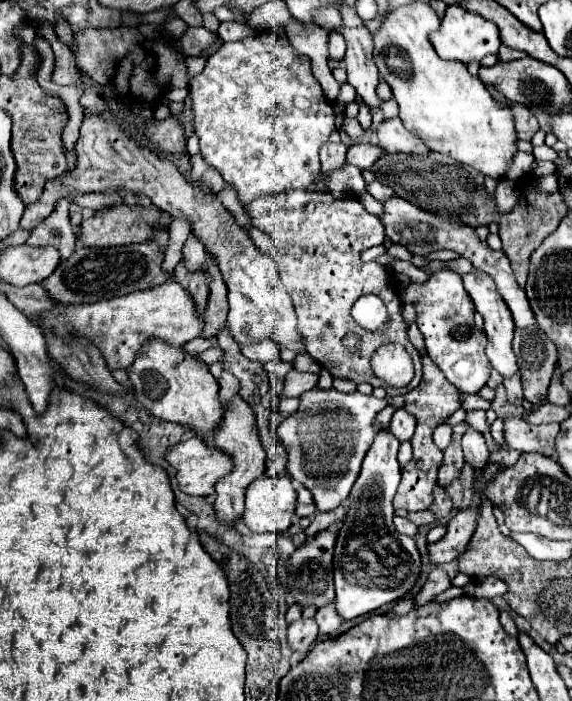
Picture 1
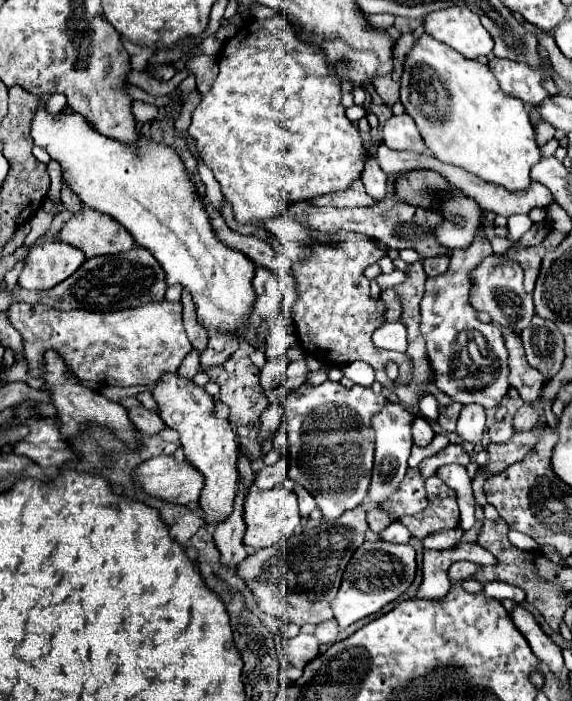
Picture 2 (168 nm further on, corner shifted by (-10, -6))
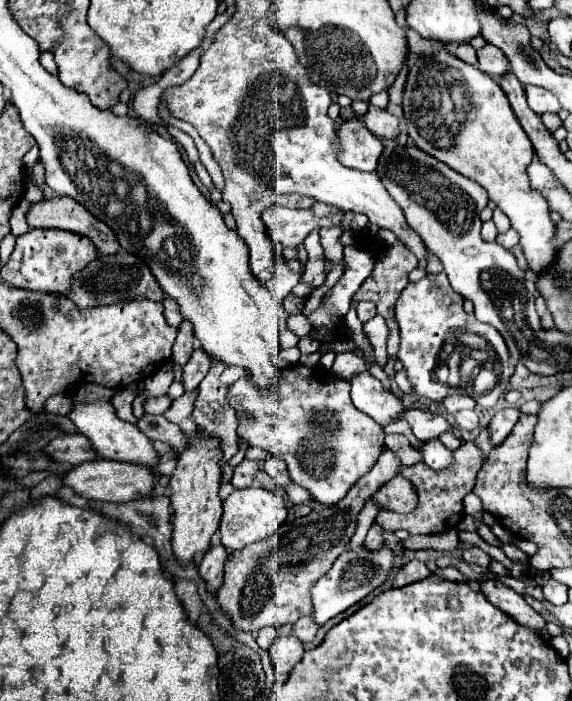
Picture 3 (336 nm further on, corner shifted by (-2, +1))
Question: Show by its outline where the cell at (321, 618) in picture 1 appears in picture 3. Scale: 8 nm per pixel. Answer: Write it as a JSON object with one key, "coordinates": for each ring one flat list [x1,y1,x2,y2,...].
{"coordinates":[[303,616,303,618,299,618,295,624,293,624,293,636,295,638,299,638,303,644,307,644,307,642,311,642,313,638,315,638,315,634,317,634,317,630,319,630,319,626,313,622,313,620,309,620,309,616]]}

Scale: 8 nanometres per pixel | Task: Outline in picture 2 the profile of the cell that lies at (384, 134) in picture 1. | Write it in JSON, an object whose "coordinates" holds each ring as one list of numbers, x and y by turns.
{"coordinates":[[403,113,399,117,391,117,383,125,383,143,389,149,395,151,413,151,413,153,425,153,427,145,415,125,415,121]]}

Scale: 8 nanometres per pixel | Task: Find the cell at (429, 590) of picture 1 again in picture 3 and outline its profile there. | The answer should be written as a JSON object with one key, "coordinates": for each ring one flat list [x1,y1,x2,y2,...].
{"coordinates":[[469,548,469,550,465,550,463,552,463,560,465,562,471,562,471,564,479,564,479,566,483,566,483,568,487,568,489,566,489,562,493,560,487,552,483,552,481,548]]}

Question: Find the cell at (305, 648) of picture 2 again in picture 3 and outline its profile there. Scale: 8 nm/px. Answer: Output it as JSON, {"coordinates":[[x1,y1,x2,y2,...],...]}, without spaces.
{"coordinates":[[279,636,271,648,271,662,273,662,273,668,275,668,275,676,287,676,293,666,301,660,303,656,303,644,299,644,299,640,295,640,293,636]]}

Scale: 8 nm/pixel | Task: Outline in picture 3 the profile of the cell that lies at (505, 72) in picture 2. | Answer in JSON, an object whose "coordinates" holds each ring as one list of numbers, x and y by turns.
{"coordinates":[[485,44,477,50,477,68,499,82,499,78,509,72,509,60,499,48,495,48,493,44]]}

